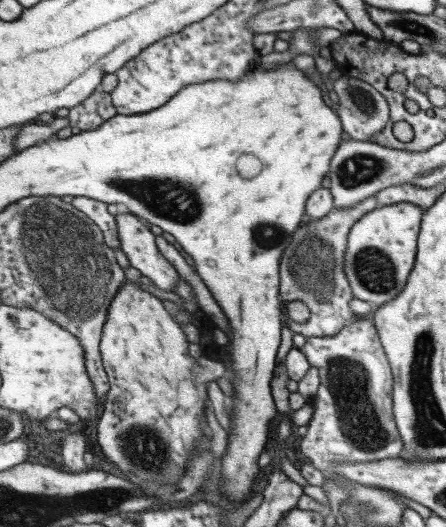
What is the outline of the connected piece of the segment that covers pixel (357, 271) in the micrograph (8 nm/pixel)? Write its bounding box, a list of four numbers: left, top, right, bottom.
[342,202,423,307]

